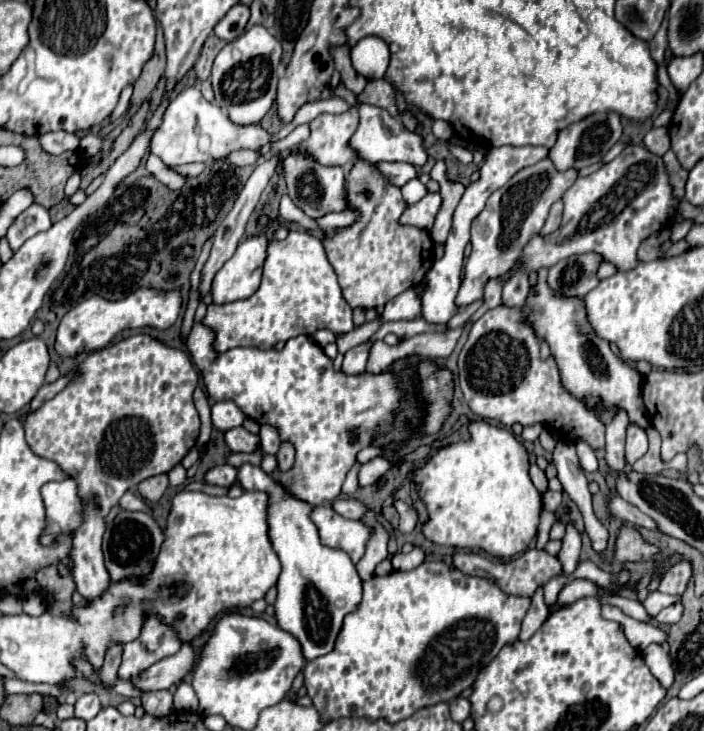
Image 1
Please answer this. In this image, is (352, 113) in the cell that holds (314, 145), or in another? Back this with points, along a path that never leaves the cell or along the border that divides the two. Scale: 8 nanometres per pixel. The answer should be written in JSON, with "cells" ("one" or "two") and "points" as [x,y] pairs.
{"cells":"one","points":[[334,129]]}

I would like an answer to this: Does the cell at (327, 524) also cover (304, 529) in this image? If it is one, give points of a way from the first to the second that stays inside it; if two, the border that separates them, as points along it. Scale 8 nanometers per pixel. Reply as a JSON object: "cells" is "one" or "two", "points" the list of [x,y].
{"cells":"two","points":[[314,506],[311,518],[316,527],[318,527],[321,542],[328,547],[342,549],[355,564]]}

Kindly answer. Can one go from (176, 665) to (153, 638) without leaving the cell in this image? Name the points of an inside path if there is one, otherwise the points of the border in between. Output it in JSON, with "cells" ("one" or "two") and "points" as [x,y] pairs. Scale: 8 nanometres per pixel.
{"cells":"two","points":[[133,681],[140,673],[149,669],[158,661],[178,653],[182,642]]}

